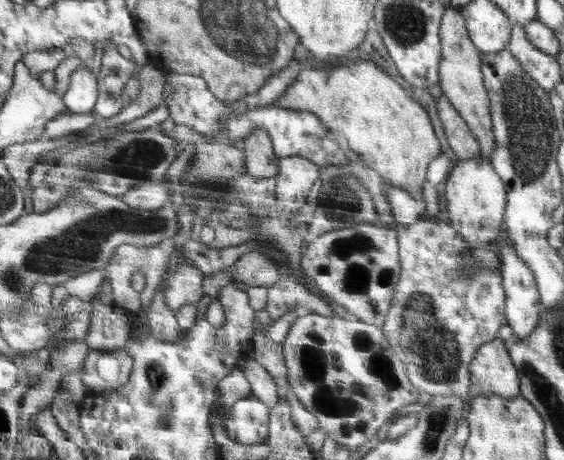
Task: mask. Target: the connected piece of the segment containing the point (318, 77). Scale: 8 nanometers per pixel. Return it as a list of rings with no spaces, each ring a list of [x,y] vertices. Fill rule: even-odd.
[[[293,58],[287,67],[280,69],[258,89],[257,93],[248,95],[239,101],[228,104],[230,110],[234,112],[244,112],[259,106],[279,106],[289,110],[310,111],[314,113],[331,131],[343,135],[351,151],[360,155],[365,167],[374,169],[383,179],[391,179],[397,183],[391,186],[407,189],[409,185],[413,189],[423,188],[426,180],[437,186],[443,179],[446,179],[453,163],[442,152],[439,140],[435,135],[428,113],[417,103],[408,91],[399,85],[388,73],[385,73],[371,61],[361,61],[361,59],[349,62],[335,69],[308,69],[303,70],[300,61]],[[431,159],[441,161],[445,165],[445,175],[441,177],[439,173],[431,171],[429,175],[427,165]]]

